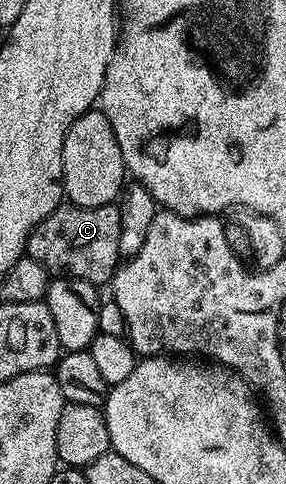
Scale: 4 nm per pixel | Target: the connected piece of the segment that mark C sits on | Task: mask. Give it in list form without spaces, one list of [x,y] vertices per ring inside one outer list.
[[[61,204],[56,207],[46,220],[32,227],[26,247],[27,257],[38,260],[48,269],[49,275],[63,276],[66,278],[77,278],[83,282],[93,284],[111,283],[112,275],[115,274],[117,266],[121,265],[122,255],[118,236],[120,235],[120,207],[113,204],[110,206],[99,206],[98,208],[82,208],[71,204]]]

